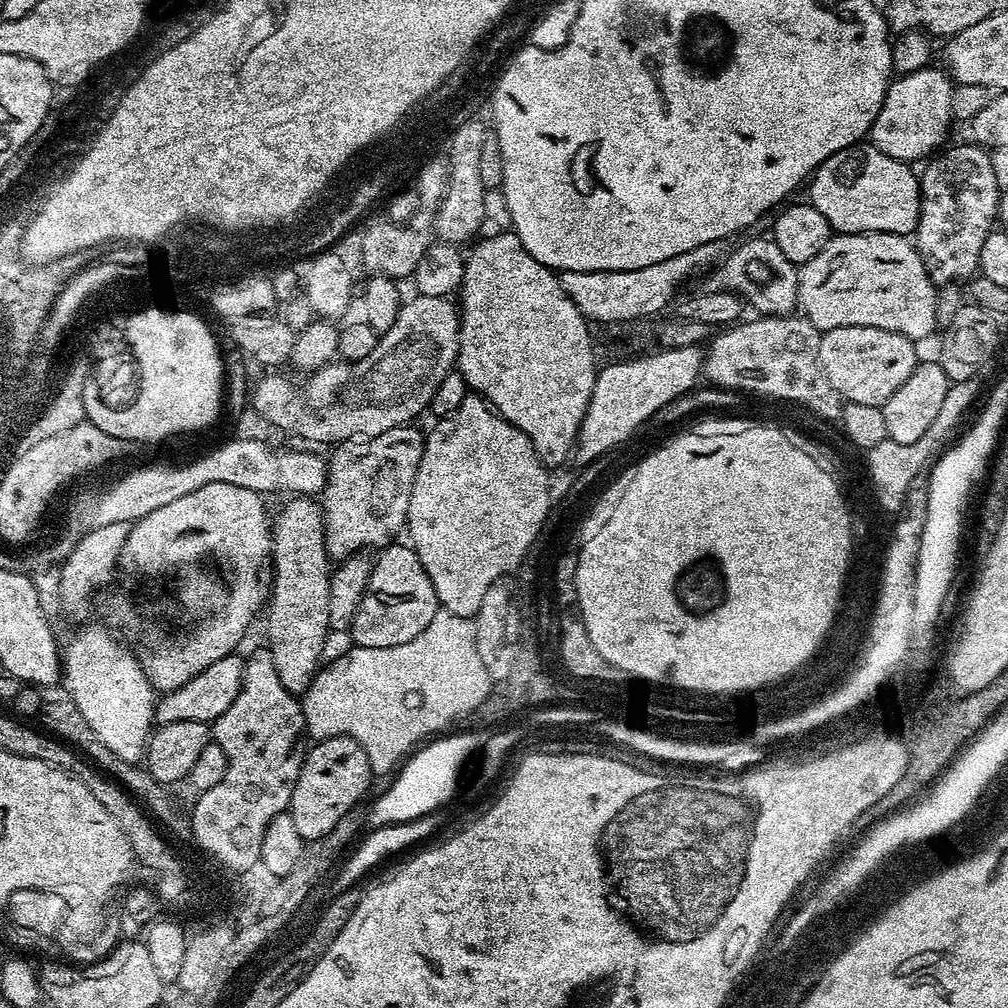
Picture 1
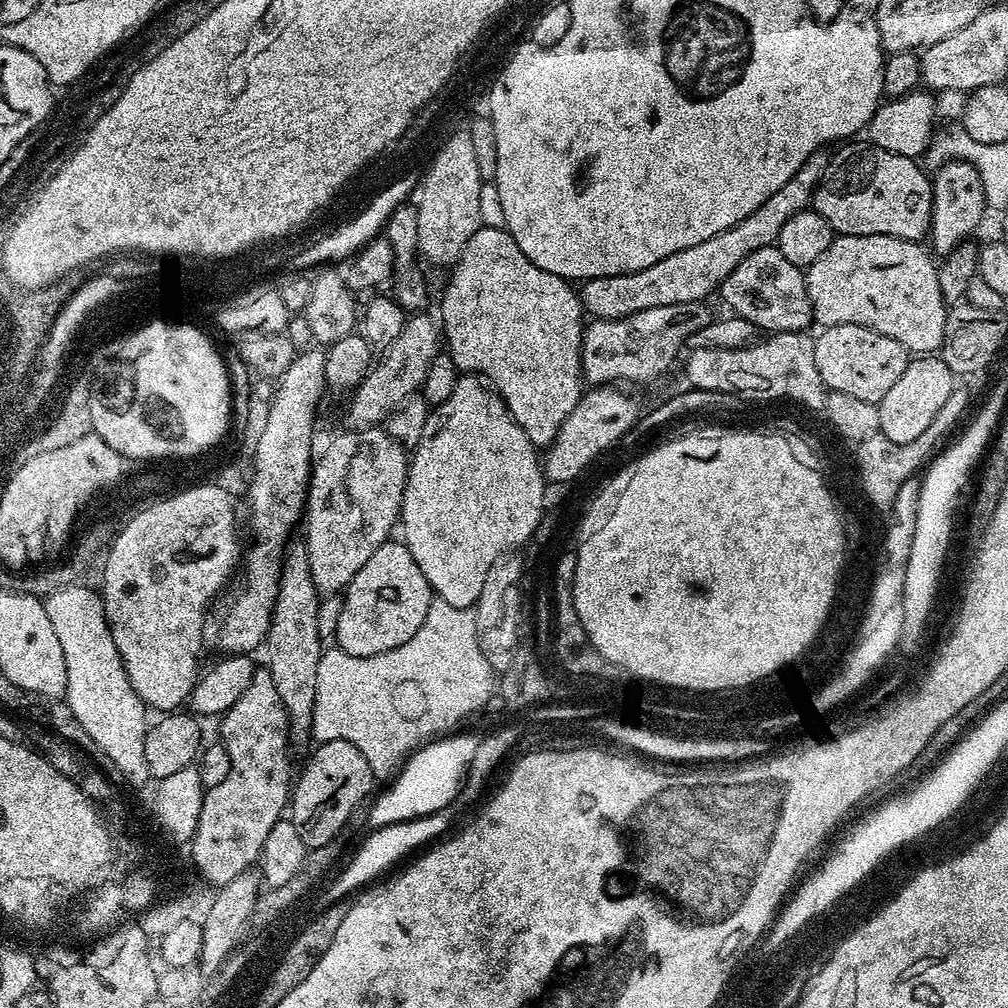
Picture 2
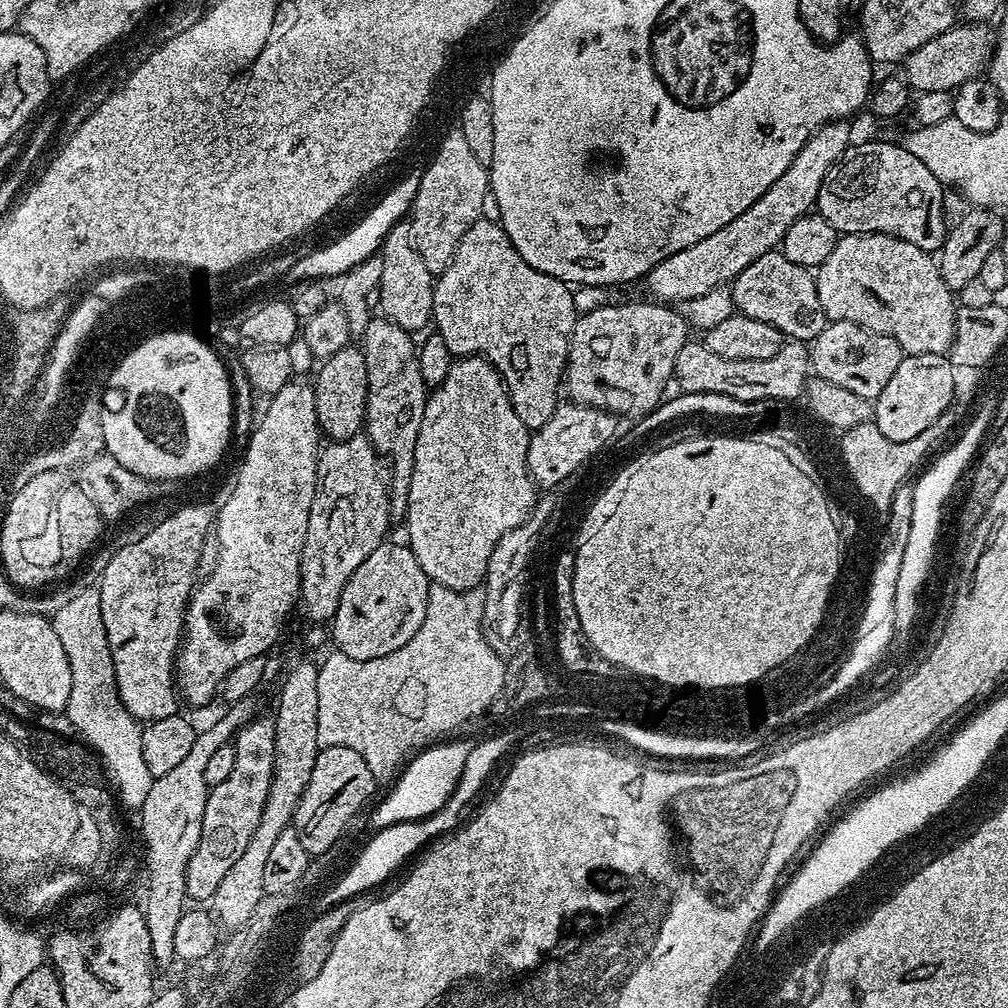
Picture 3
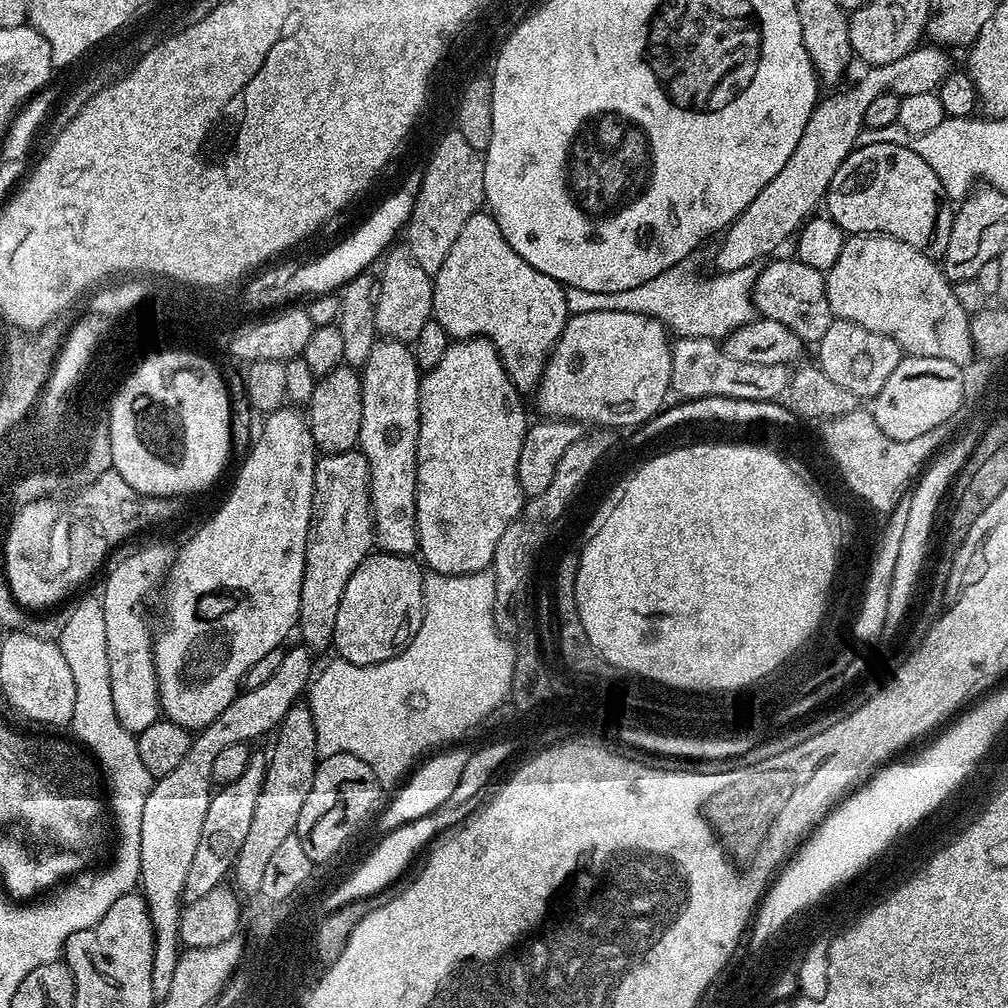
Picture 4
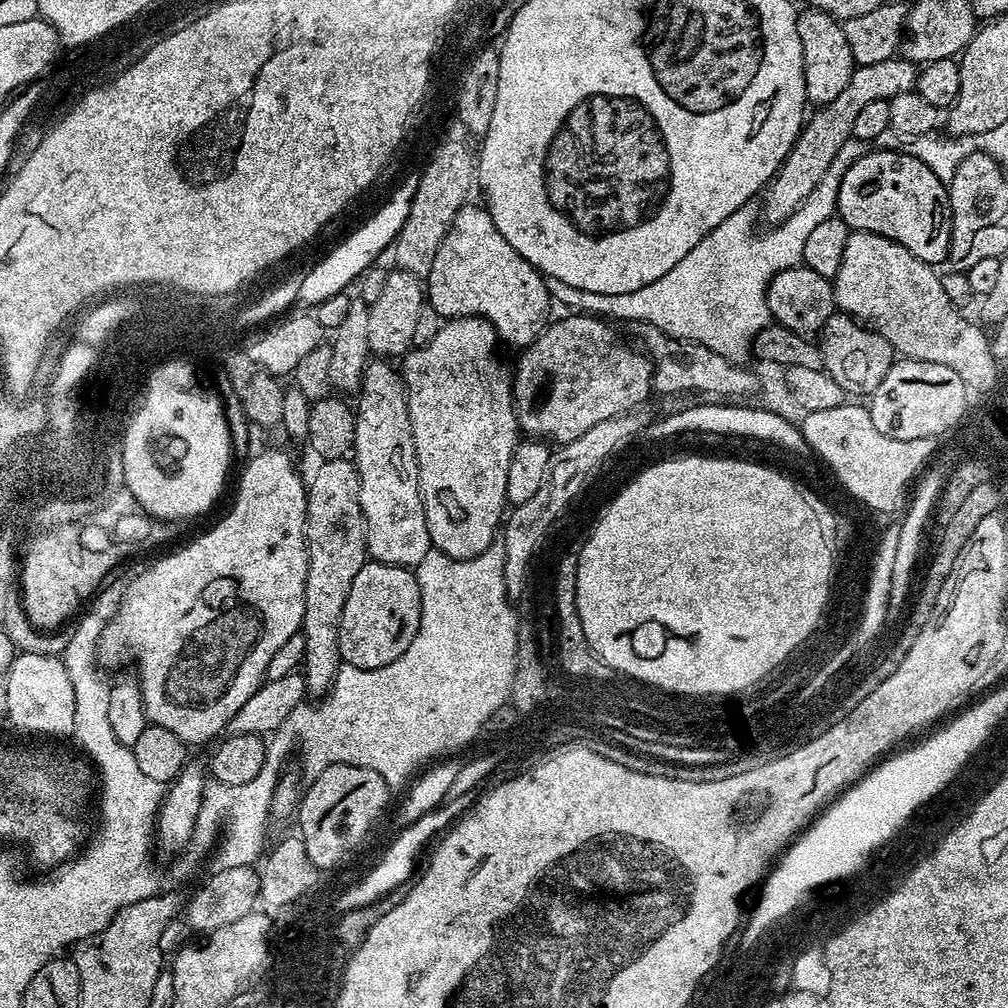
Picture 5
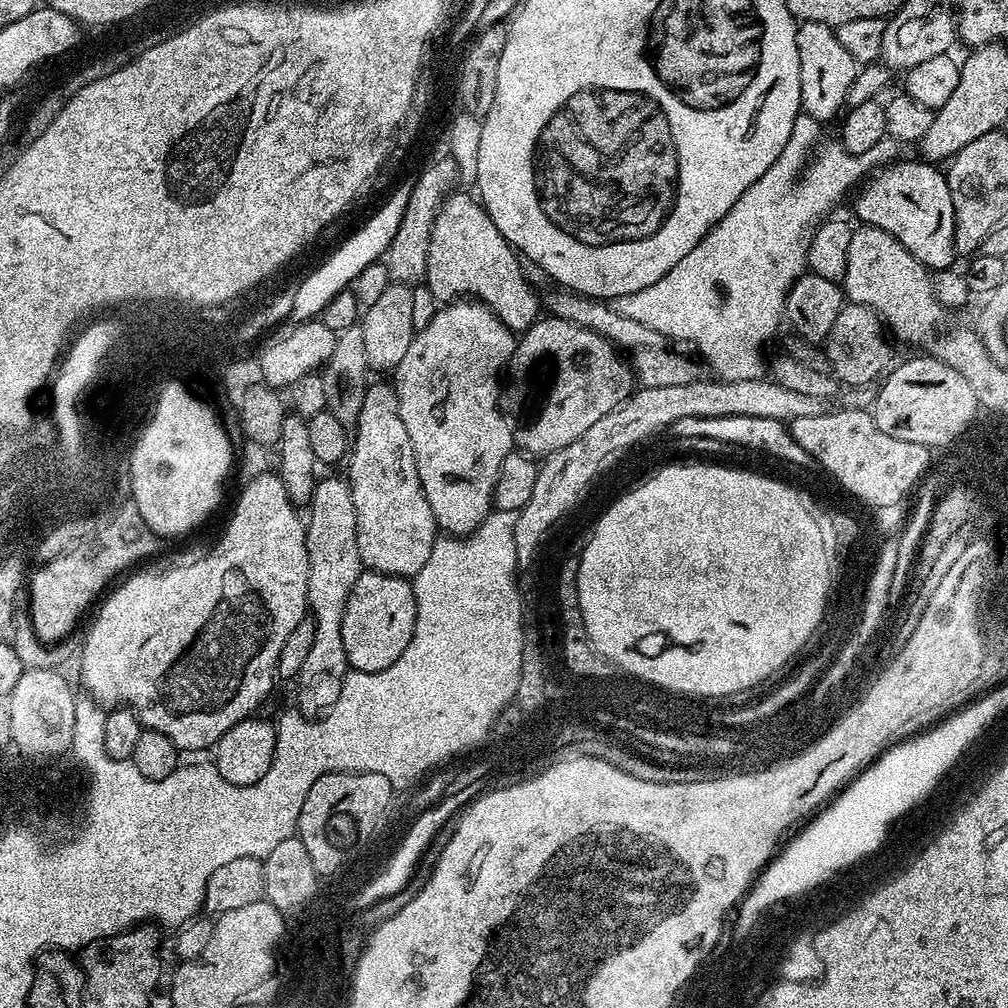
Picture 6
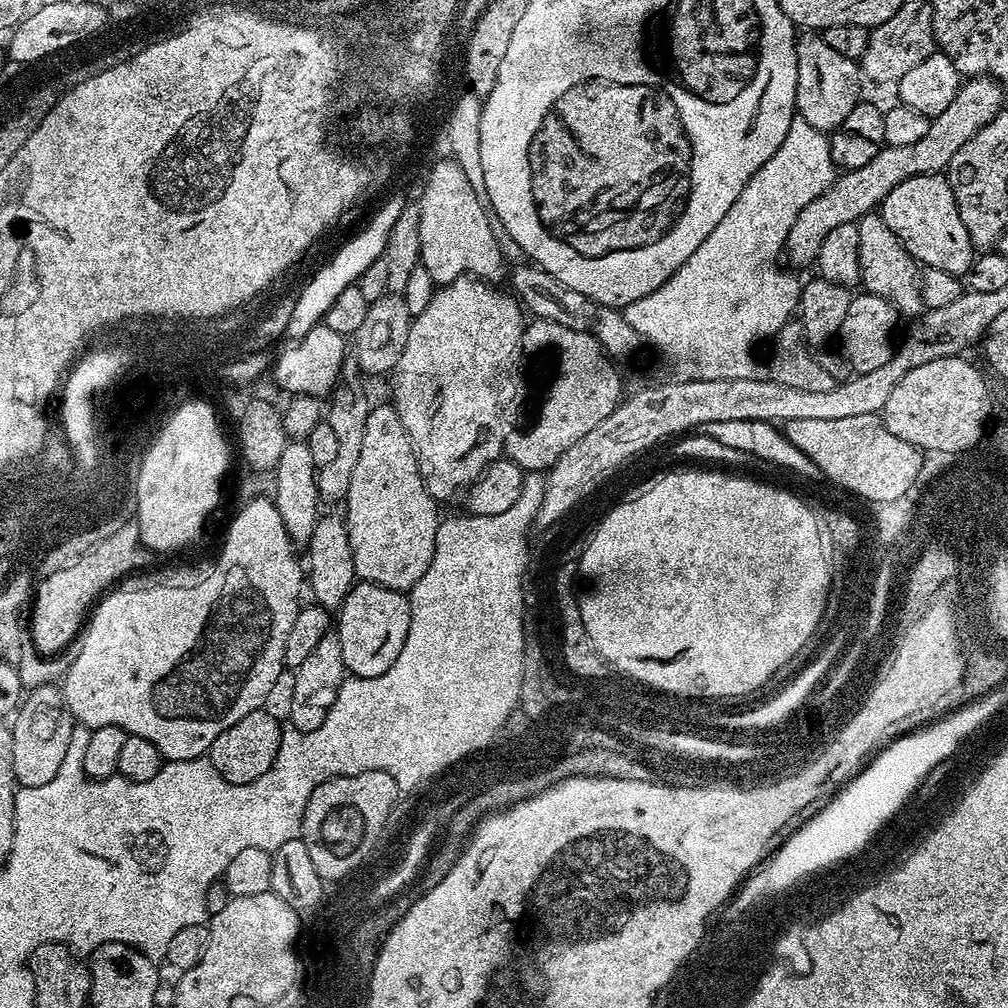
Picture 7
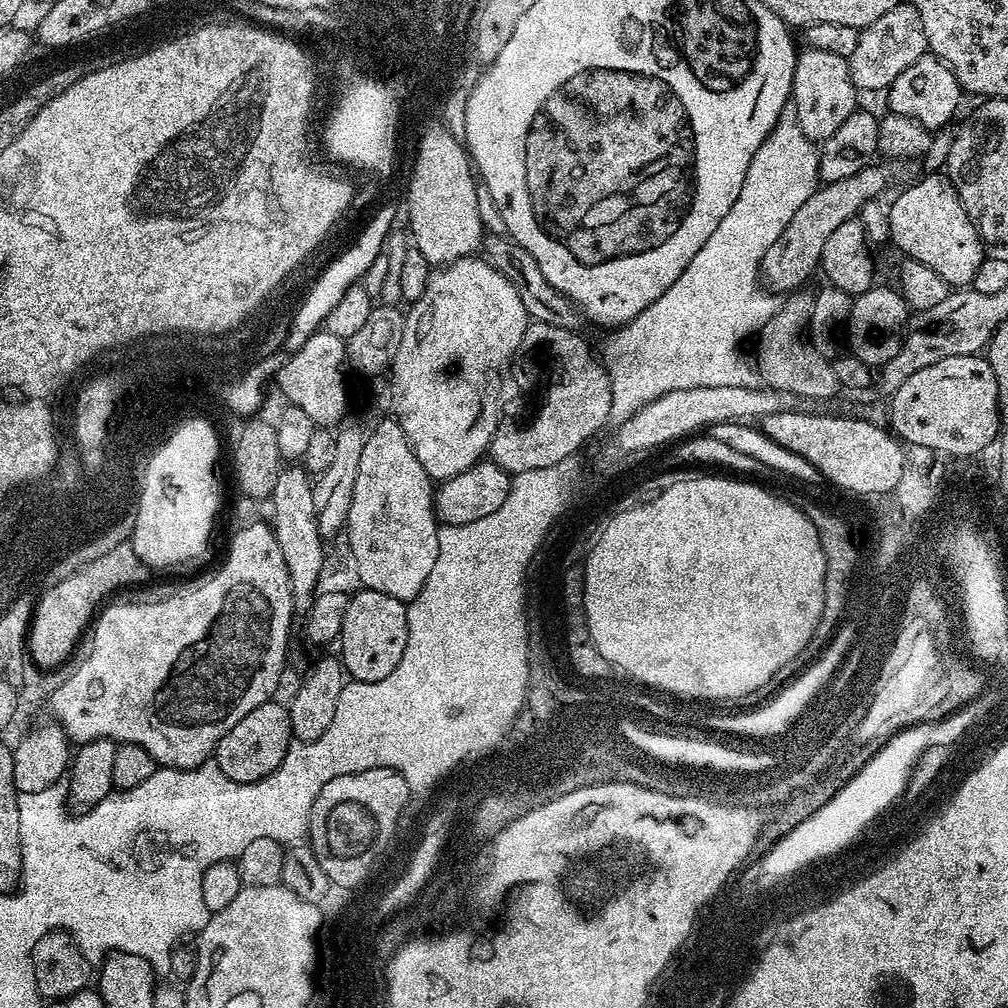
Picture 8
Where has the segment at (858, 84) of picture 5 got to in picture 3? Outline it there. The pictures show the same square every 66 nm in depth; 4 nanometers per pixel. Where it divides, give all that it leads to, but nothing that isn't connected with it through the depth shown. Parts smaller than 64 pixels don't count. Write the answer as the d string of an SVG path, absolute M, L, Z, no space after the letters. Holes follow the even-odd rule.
M960 22L938 34L938 38L930 38L926 46L918 46L918 50L914 50L902 62L902 76L907 80L908 87L917 93L930 90L952 92L962 82L977 79L987 69L992 58L994 32L988 27L984 22ZM847 119L834 120L824 124L811 138L794 154L794 162L780 175L778 182L750 206L750 210L742 210L734 222L722 226L722 230L714 230L710 238L702 238L702 242L694 242L686 250L678 250L678 254L670 254L646 277L646 285L653 292L651 295L660 302L683 302L702 298L715 288L731 285L750 262L758 262L762 254L775 252L784 243L786 230L798 222L798 218L809 215L815 209L818 190L830 170L842 158L842 154L853 143L854 137L848 129Z

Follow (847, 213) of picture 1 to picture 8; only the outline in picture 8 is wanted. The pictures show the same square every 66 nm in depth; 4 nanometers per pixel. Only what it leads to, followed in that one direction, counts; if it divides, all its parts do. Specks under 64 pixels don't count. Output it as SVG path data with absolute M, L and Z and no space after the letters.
M932 170L921 180L904 188L888 204L888 234L909 260L926 262L930 270L942 274L950 286L971 285L978 266L984 261L986 245L981 240L970 214L962 206L947 175Z

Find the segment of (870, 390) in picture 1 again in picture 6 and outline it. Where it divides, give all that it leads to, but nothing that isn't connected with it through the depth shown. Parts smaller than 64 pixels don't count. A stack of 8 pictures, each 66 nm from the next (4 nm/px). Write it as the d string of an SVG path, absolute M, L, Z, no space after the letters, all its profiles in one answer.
M845 303L822 345L832 367L831 375L844 386L875 385L893 363L892 348L887 339L885 325L874 310L861 304Z

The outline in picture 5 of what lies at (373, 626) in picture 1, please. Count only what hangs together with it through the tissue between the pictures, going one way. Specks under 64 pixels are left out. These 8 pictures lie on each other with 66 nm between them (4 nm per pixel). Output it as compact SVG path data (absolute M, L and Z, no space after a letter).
M365 562L362 570L354 577L350 585L350 594L346 594L346 606L342 606L342 622L340 623L340 659L355 668L374 670L394 662L414 642L414 634L418 634L420 625L420 587L413 569L402 566L390 566Z

